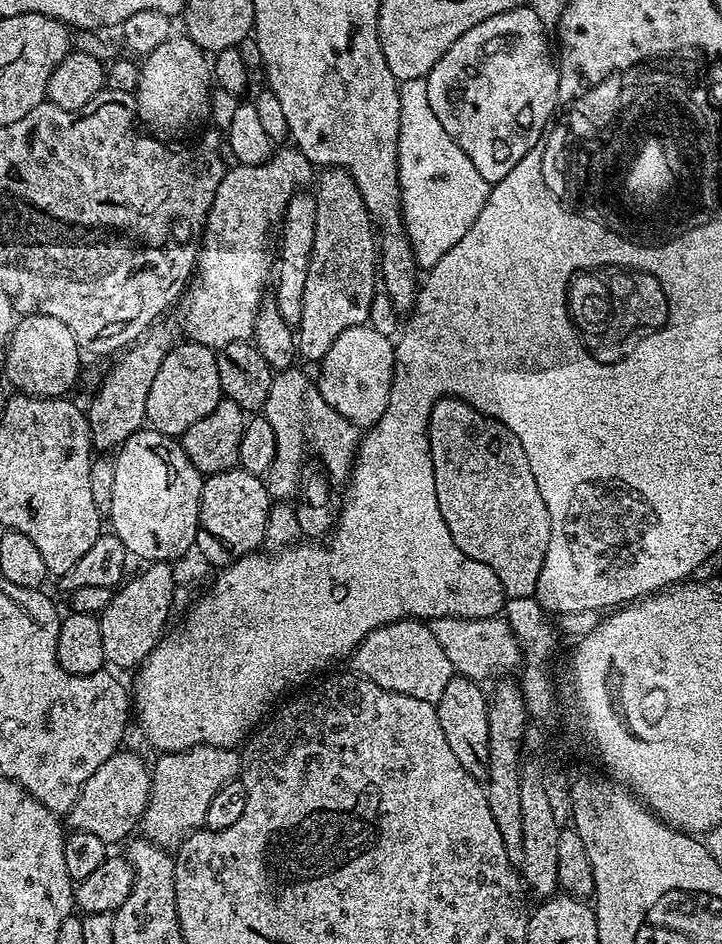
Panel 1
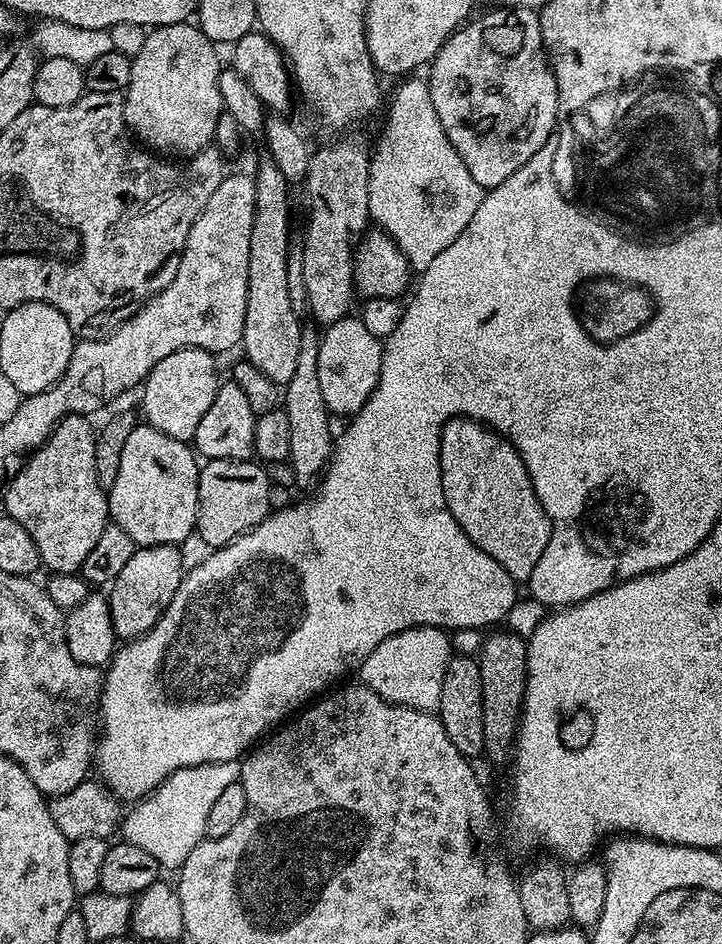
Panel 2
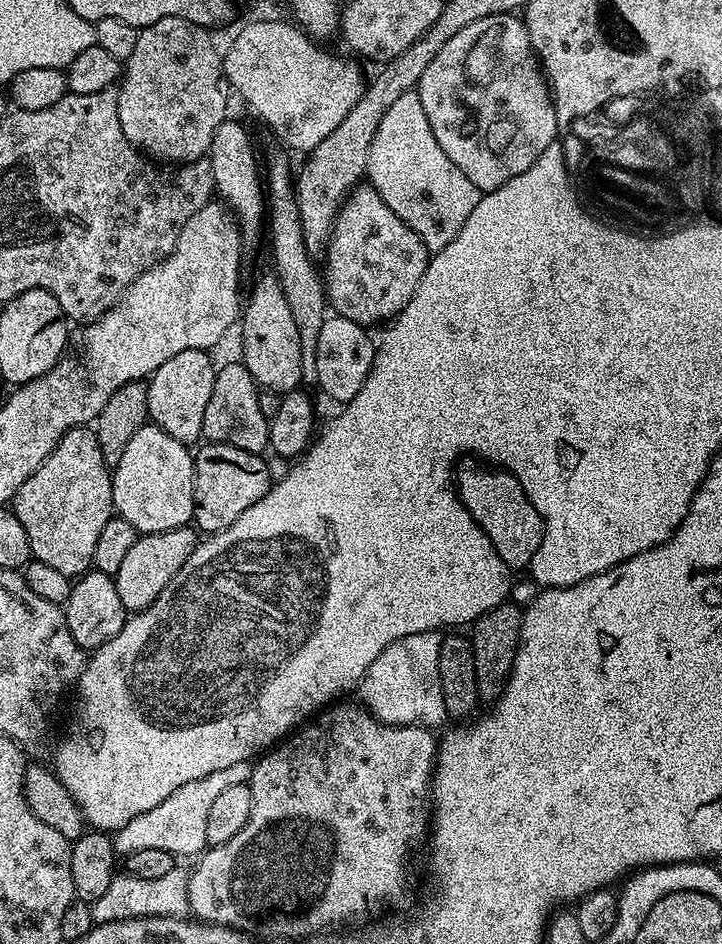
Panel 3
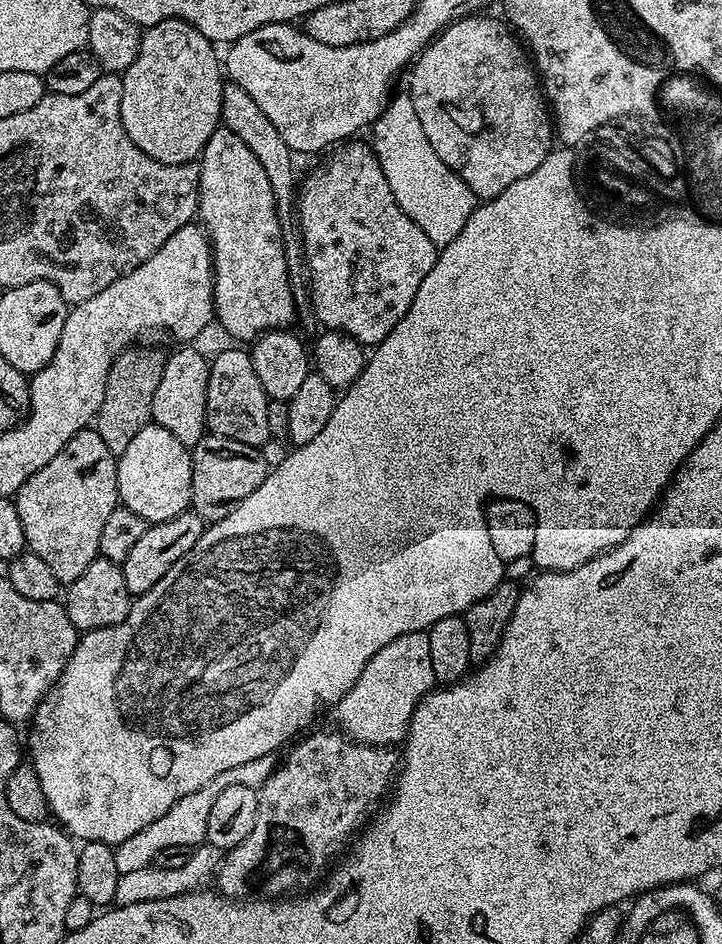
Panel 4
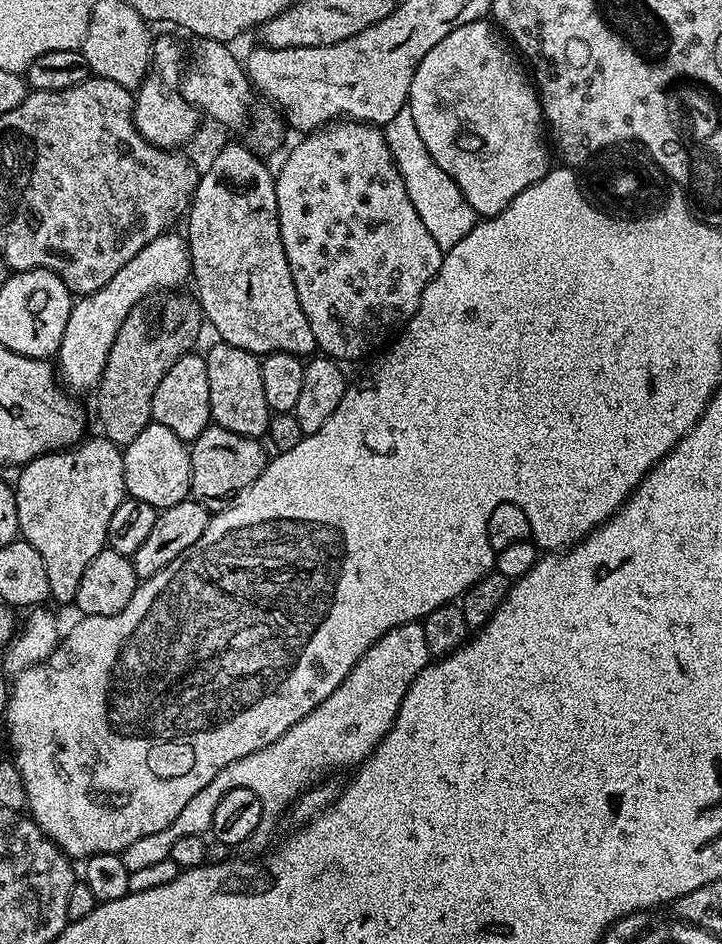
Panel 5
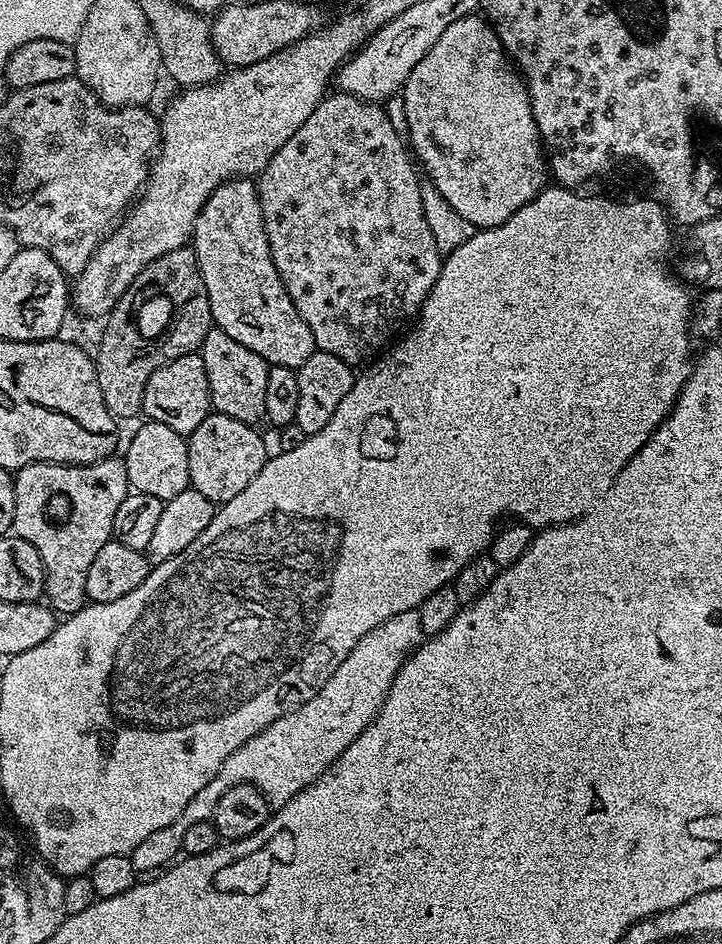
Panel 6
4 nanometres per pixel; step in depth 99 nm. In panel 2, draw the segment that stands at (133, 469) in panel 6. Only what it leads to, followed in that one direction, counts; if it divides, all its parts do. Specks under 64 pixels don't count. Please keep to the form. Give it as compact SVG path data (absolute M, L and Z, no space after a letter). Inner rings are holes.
M147 426L135 428L130 438L126 438L126 447L122 450L122 463L118 465L118 478L114 478L114 486L107 489L108 515L111 523L122 526L122 530L126 530L126 534L130 534L130 538L141 548L167 544L183 545L183 540L196 532L201 465L196 464L195 459L197 460L197 457L193 449L185 441L175 440Z

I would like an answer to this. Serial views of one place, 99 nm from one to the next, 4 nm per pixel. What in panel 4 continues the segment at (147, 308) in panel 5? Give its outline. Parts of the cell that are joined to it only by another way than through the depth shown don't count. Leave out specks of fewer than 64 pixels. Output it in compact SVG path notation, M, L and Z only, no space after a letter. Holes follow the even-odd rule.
M152 346L125 348L113 360L110 374L106 378L106 394L94 421L94 431L117 457L120 457L122 450L126 450L126 446L130 446L134 434L138 434L138 430L142 430L152 420L154 390L158 390L158 382L162 382L166 352L148 347Z

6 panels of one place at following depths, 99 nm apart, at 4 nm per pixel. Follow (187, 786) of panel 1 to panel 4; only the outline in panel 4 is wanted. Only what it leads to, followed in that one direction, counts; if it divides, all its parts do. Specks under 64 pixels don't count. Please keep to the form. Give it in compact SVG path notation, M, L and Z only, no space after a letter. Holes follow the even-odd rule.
M272 756L254 758L254 762L245 762L243 766L234 766L234 770L222 770L222 774L218 774L218 778L214 778L211 782L206 782L206 786L202 786L202 790L194 790L194 794L186 794L186 798L174 802L174 806L170 806L170 810L166 810L166 814L162 814L162 818L154 818L154 822L142 826L142 830L138 830L138 834L133 834L131 838L126 838L126 842L115 845L114 863L118 866L120 874L124 875L142 867L155 865L157 854L161 850L167 850L170 846L186 846L194 849L197 845L205 843L208 839L206 822L210 819L210 809L214 807L214 801L218 799L218 794L222 794L222 790L226 790L226 786L238 786L239 784L259 790L264 787L273 767Z

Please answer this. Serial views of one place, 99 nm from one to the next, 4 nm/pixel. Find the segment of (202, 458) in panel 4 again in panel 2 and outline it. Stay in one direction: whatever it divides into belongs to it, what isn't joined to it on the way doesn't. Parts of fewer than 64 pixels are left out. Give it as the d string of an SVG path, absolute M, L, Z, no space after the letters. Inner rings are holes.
M255 459L209 460L201 467L198 478L196 532L209 544L209 549L223 548L267 518L270 511L270 479L268 480L263 470L265 471Z

